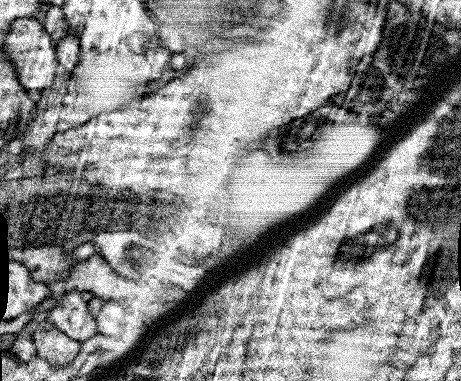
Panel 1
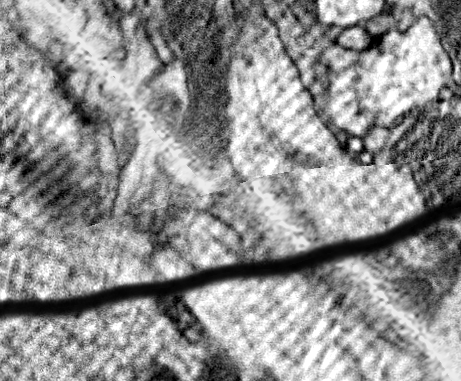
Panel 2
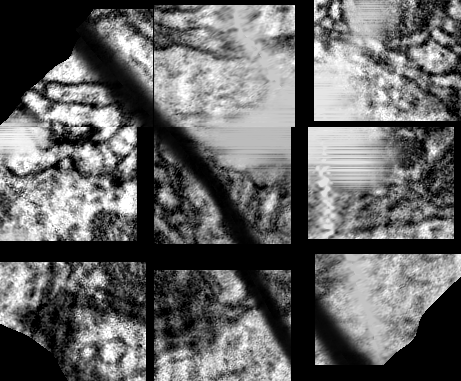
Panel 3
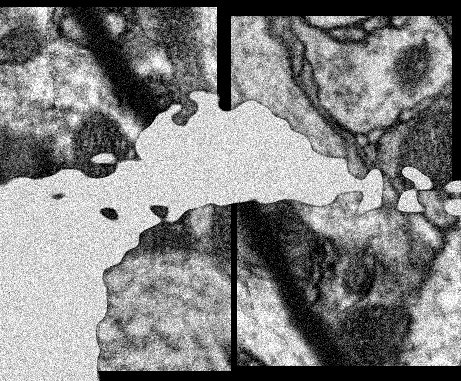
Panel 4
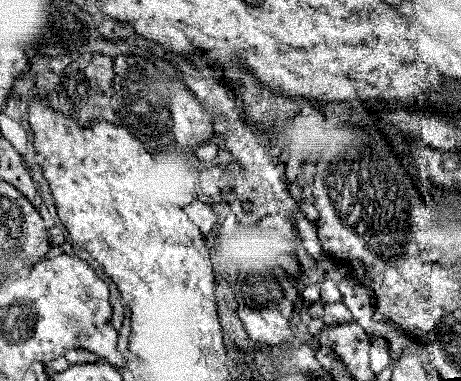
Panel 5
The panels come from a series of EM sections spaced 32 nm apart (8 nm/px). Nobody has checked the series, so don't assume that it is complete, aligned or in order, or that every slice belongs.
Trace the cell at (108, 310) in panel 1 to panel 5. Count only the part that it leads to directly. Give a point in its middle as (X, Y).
(329, 292)

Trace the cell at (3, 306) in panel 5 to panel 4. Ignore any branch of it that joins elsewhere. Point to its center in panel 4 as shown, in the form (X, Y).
(364, 86)

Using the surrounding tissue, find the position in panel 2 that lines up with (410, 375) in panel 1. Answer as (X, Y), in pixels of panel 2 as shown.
(56, 354)

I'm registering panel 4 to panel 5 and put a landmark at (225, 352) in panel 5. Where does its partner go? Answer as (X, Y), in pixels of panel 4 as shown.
(189, 30)

